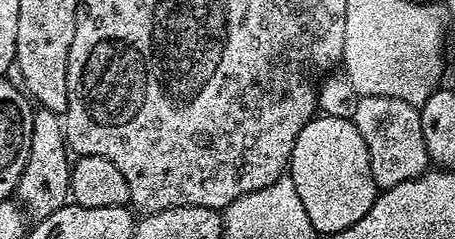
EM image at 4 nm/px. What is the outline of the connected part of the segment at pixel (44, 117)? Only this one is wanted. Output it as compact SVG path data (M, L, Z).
M41 108L34 110L32 120L32 148L28 152L28 164L18 181L17 201L31 219L52 216L70 198L70 168L72 154L66 144L64 122L59 115Z

